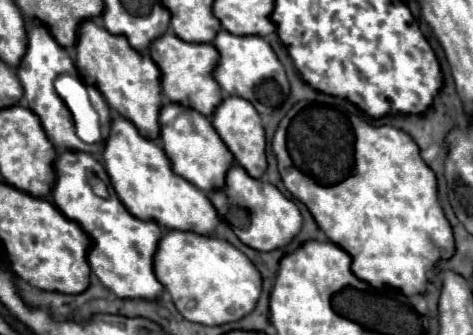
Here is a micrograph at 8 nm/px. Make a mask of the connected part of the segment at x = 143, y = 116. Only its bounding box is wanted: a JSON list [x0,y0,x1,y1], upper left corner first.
[75,19,161,141]

